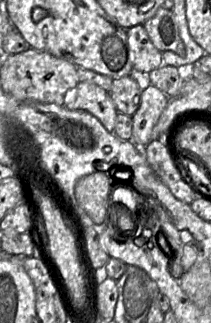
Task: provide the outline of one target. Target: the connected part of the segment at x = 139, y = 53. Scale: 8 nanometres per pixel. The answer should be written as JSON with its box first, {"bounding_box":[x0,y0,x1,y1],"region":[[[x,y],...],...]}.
{"bounding_box":[127,24,163,73],"region":[[[143,24],[127,29],[127,40],[132,50],[133,69],[149,73],[163,65],[160,52],[149,39]]]}

